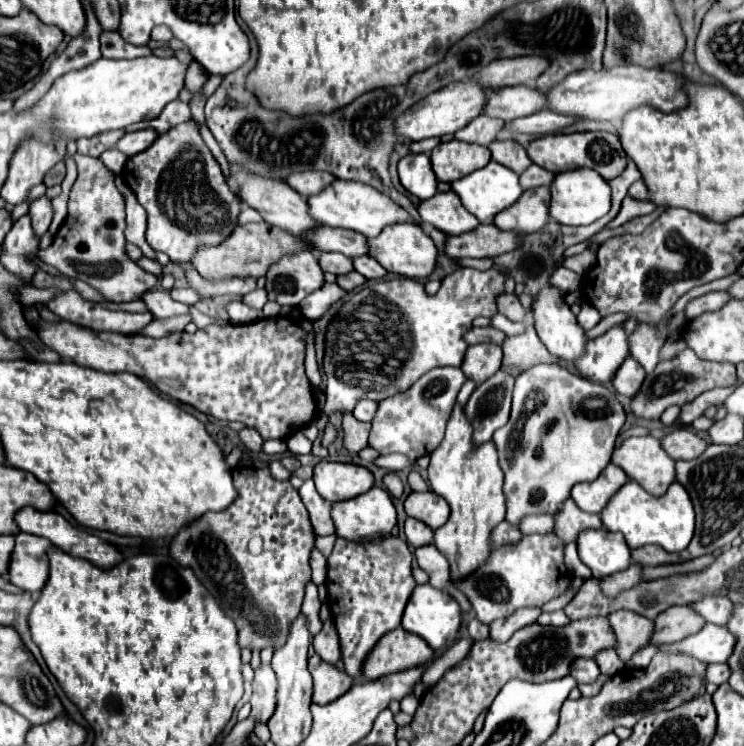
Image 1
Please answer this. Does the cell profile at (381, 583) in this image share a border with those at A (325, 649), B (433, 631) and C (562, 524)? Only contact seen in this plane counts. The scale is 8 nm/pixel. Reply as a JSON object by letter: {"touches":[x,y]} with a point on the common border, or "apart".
{"A":{"touches":[337,637]},"B":{"touches":[407,603]},"C":"apart"}

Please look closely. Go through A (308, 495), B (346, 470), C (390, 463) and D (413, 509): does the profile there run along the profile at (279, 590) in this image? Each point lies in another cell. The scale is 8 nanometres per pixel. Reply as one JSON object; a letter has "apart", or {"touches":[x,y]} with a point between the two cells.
{"A":{"touches":[308,513]},"B":"apart","C":"apart","D":"apart"}

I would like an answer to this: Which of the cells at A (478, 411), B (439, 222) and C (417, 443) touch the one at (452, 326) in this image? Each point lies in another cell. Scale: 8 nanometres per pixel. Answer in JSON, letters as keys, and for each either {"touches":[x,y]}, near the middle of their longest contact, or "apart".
{"A":"apart","B":"apart","C":{"touches":[418,379]}}

